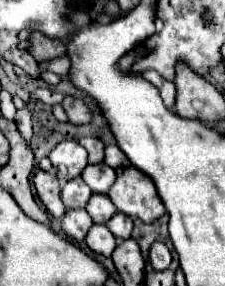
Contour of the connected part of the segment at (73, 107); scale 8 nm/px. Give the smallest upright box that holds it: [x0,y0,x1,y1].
[63,95,91,124]

